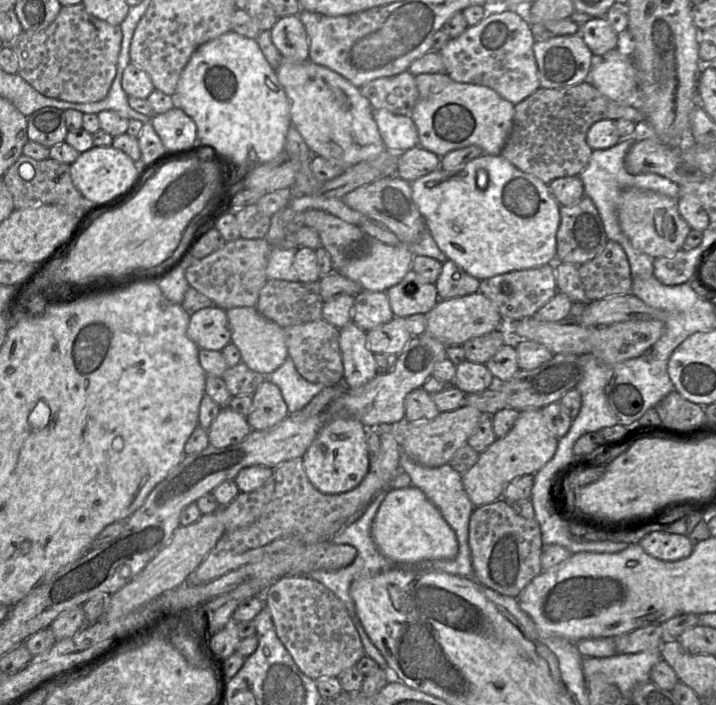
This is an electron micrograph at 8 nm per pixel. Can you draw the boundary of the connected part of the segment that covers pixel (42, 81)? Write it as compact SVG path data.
M80 3L69 6L62 6L57 17L48 27L41 31L22 31L11 44L4 45L10 45L14 53L16 54L16 57L18 59L18 74L41 94L47 97L56 98L67 102L89 103L101 101L109 93L112 82L117 72L117 63L121 51L122 36L123 34L120 25L111 25L108 22L89 14L86 11L83 3Z

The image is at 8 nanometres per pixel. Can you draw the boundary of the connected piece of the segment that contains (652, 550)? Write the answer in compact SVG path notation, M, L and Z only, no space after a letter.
M663 531L646 535L639 544L649 555L663 561L678 561L689 557L693 545L688 536Z

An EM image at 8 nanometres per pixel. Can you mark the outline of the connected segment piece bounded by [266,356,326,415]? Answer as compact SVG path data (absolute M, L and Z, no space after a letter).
M289 356L278 369L267 375L266 379L281 390L289 415L302 410L326 387L323 384L311 383L303 378Z

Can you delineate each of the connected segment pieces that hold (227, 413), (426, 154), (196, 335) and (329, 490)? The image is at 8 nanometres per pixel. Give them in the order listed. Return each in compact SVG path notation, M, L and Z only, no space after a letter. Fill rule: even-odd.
M223 407L208 429L209 445L225 448L243 441L251 432L246 416Z
M420 146L399 152L396 176L411 183L440 168L440 159L435 153Z
M213 306L196 311L186 333L199 349L221 351L231 342L226 310Z
M352 416L329 419L302 456L306 475L312 485L325 494L339 494L357 487L369 470L366 427Z

